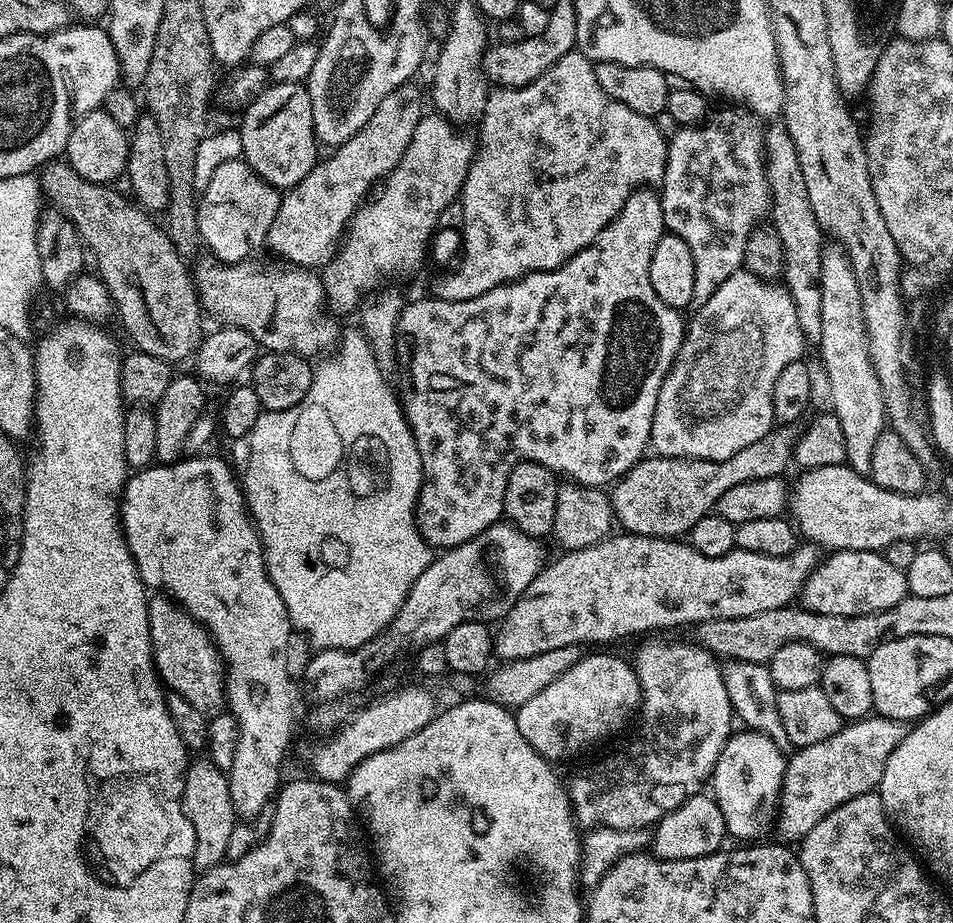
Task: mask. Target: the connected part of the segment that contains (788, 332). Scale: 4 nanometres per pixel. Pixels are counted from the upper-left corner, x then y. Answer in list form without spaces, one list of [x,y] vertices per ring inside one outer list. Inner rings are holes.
[[[743,270],[730,274],[730,278],[726,278],[726,282],[722,282],[718,286],[718,290],[714,290],[714,294],[710,294],[710,302],[706,302],[706,306],[695,309],[694,315],[696,317],[693,320],[689,319],[687,321],[684,341],[680,343],[676,361],[673,362],[672,368],[666,374],[666,378],[658,390],[658,402],[654,406],[650,448],[655,455],[669,456],[670,458],[725,460],[733,457],[734,454],[738,454],[740,450],[746,450],[746,446],[753,445],[754,442],[758,442],[758,438],[762,438],[767,432],[772,431],[774,427],[774,406],[772,405],[774,382],[777,380],[778,374],[782,374],[785,366],[790,366],[790,362],[801,359],[805,355],[803,352],[806,337],[802,326],[798,326],[798,310],[794,306],[792,295],[787,288],[776,282],[759,280],[754,274]]]

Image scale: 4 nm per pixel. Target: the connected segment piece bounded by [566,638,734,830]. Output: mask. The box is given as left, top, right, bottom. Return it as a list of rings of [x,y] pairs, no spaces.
[[[656,638],[647,639],[650,641],[637,650],[634,659],[636,674],[640,679],[640,725],[636,728],[636,737],[625,748],[598,761],[592,772],[576,772],[572,781],[567,781],[572,815],[581,829],[652,828],[663,816],[682,806],[682,802],[701,795],[703,788],[700,787],[703,784],[705,787],[711,781],[720,751],[734,731],[734,713],[717,657],[696,642],[687,644],[684,640],[652,639]]]

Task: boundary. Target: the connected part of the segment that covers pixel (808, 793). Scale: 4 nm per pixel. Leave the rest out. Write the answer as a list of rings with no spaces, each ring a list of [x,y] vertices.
[[[872,714],[865,719],[845,723],[840,732],[834,734],[834,738],[826,738],[826,742],[796,748],[784,765],[778,805],[779,839],[799,842],[842,802],[848,802],[858,794],[876,792],[882,782],[882,770],[886,770],[886,758],[894,754],[898,742],[902,742],[909,731],[905,721]]]

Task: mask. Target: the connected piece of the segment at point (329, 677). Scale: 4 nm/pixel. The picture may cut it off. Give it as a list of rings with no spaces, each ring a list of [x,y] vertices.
[[[497,522],[489,526],[482,534],[478,534],[470,542],[457,548],[441,551],[418,574],[418,582],[410,586],[410,594],[406,594],[406,602],[398,610],[391,624],[381,635],[366,642],[360,648],[322,648],[315,653],[316,657],[304,668],[304,688],[312,702],[340,702],[351,692],[356,692],[383,664],[388,664],[399,652],[407,648],[419,650],[426,644],[443,641],[445,636],[454,630],[454,626],[462,626],[462,622],[499,622],[504,615],[522,598],[522,594],[534,582],[534,578],[544,568],[546,557],[544,548],[535,536],[520,532],[511,522]]]

